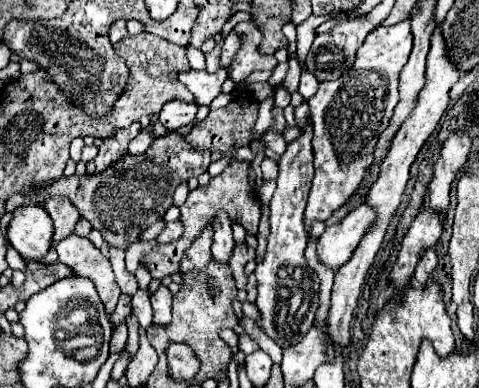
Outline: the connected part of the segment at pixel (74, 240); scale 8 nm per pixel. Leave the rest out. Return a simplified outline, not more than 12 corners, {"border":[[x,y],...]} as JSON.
{"border":[[89,238],[57,242],[61,264],[95,282],[109,314],[121,296],[109,258]]}

